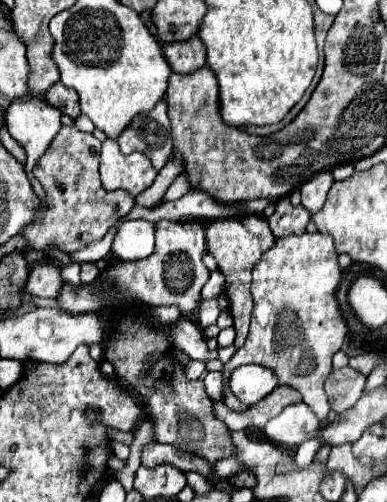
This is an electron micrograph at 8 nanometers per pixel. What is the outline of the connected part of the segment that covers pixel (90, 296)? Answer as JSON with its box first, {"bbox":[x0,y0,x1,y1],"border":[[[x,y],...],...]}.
{"bbox":[55,221,209,317],"border":[[[157,221],[155,223],[155,251],[147,259],[139,261],[117,261],[115,265],[103,269],[97,277],[97,281],[89,285],[73,285],[69,281],[63,283],[61,293],[55,297],[57,309],[67,313],[95,313],[101,311],[113,297],[113,293],[121,295],[123,299],[133,299],[145,305],[173,305],[181,311],[183,317],[191,315],[201,301],[201,289],[209,281],[209,269],[203,263],[203,255],[207,253],[207,241],[205,241],[205,229],[201,223],[195,221]]]}

